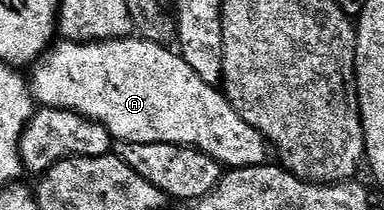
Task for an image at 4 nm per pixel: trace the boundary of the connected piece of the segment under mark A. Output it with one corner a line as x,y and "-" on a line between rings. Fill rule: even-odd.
136,35
117,37
114,41
61,40
38,58
30,72
32,96
41,106
74,111
102,123
102,127
110,131
113,142
185,145
210,155
221,167
229,170
263,165
269,160
268,140
257,129
250,127
250,123
246,123
238,111
234,111
217,86
203,81
190,68
190,63
182,60
179,52
167,45
145,41

